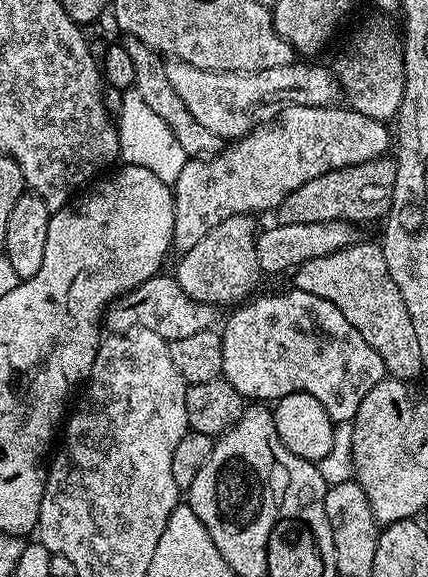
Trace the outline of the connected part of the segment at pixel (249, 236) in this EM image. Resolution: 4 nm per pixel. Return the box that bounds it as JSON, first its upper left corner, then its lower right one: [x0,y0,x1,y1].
[176,213,260,307]

